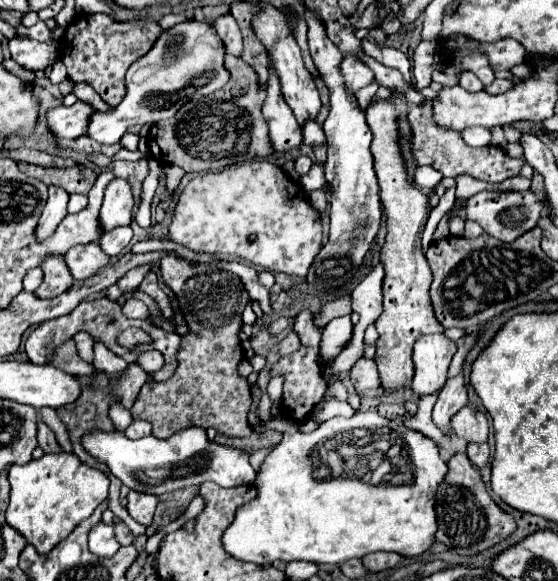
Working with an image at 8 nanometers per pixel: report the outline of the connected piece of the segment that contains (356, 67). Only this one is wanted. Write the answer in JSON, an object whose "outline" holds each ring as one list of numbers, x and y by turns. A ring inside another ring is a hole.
{"outline":[[346,58,340,62,340,74,344,78,344,86,350,94,356,94,360,88,364,86,370,86,374,82,374,76,372,76,372,70,362,64,360,60,356,58]]}

